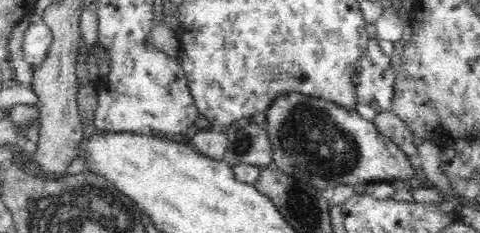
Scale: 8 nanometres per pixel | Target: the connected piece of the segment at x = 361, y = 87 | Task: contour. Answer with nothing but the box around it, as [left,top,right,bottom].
[352,39,395,113]

